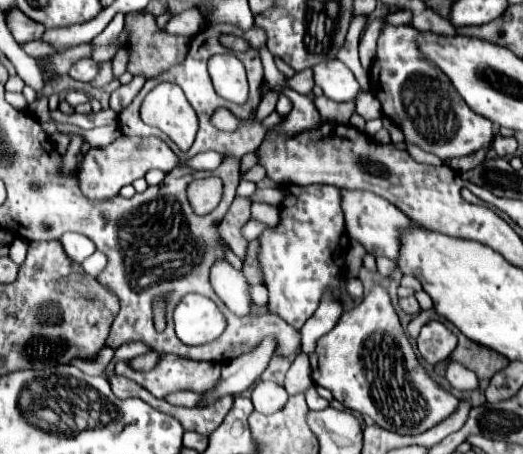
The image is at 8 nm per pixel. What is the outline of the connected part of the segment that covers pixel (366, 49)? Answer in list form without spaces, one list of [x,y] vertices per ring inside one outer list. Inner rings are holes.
[[[382,18],[380,20],[374,20],[366,26],[362,38],[360,38],[360,62],[364,66],[364,70],[370,70],[370,64],[376,56],[376,40],[378,40],[378,34],[380,34],[380,26],[382,26]]]

